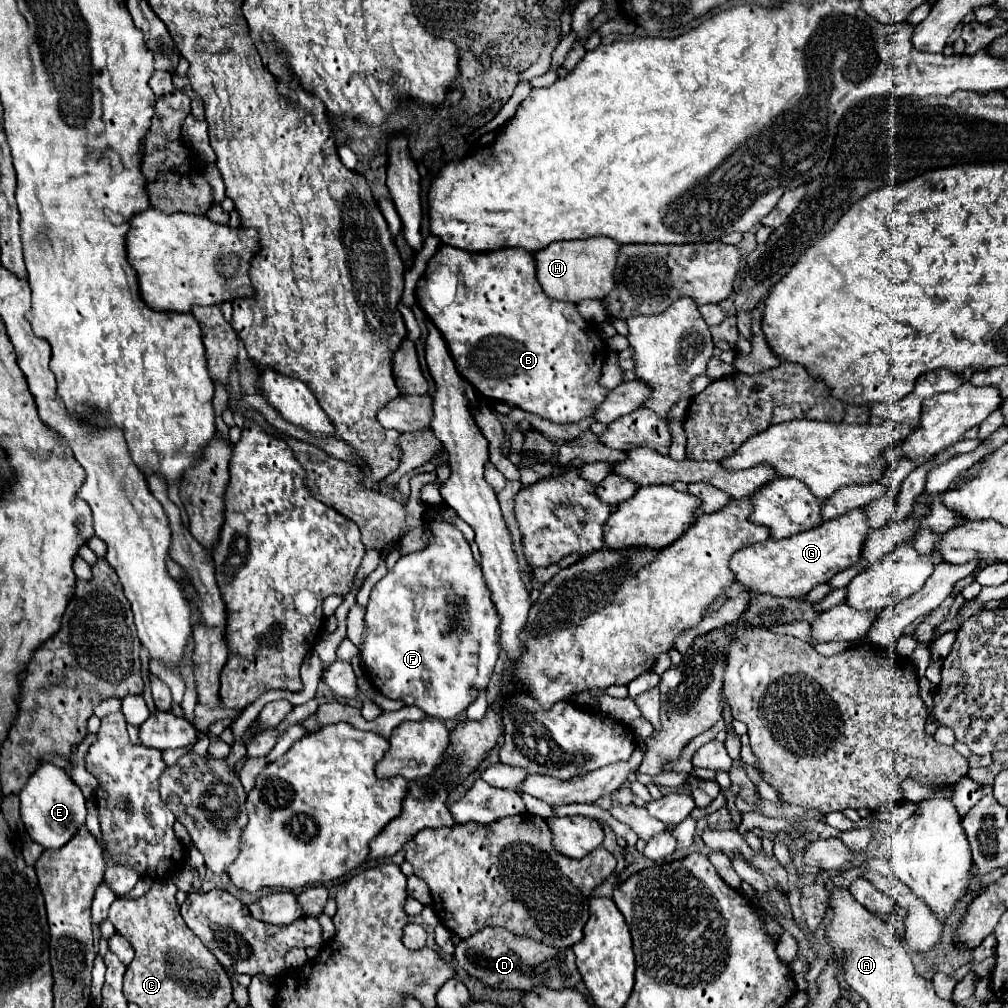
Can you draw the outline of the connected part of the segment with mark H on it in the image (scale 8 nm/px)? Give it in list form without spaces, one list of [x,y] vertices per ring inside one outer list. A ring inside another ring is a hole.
[[[589,238],[589,240],[571,240],[571,242],[553,242],[545,250],[533,254],[537,260],[537,282],[549,298],[563,302],[581,302],[581,300],[601,300],[613,286],[613,270],[617,262],[619,244],[611,238]]]

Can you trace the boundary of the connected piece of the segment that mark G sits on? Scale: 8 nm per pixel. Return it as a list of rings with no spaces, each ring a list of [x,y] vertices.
[[[849,510],[839,518],[827,520],[811,530],[805,530],[797,536],[783,538],[779,542],[765,540],[753,544],[749,548],[737,550],[731,560],[731,570],[735,574],[735,582],[739,582],[745,590],[753,594],[773,594],[777,598],[801,598],[817,584],[825,584],[837,574],[859,560],[859,552],[863,548],[865,536],[869,534],[869,526],[865,514],[861,510]]]

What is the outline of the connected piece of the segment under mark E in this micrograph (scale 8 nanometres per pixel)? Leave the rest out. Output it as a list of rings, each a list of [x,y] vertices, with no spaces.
[[[41,764],[39,770],[29,778],[19,794],[21,798],[21,820],[33,842],[43,848],[65,846],[75,832],[85,824],[85,798],[79,786],[67,776],[67,772],[55,764]]]

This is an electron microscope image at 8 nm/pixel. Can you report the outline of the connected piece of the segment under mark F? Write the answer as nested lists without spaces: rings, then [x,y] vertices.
[[[447,504],[427,506],[423,520],[431,530],[429,544],[419,552],[401,556],[397,564],[375,584],[365,614],[369,632],[361,652],[365,674],[383,696],[403,700],[405,704],[417,706],[425,714],[443,720],[461,714],[477,698],[479,690],[489,684],[499,656],[497,622],[501,622],[467,540],[461,530],[447,522],[451,516],[455,516],[455,512]]]

